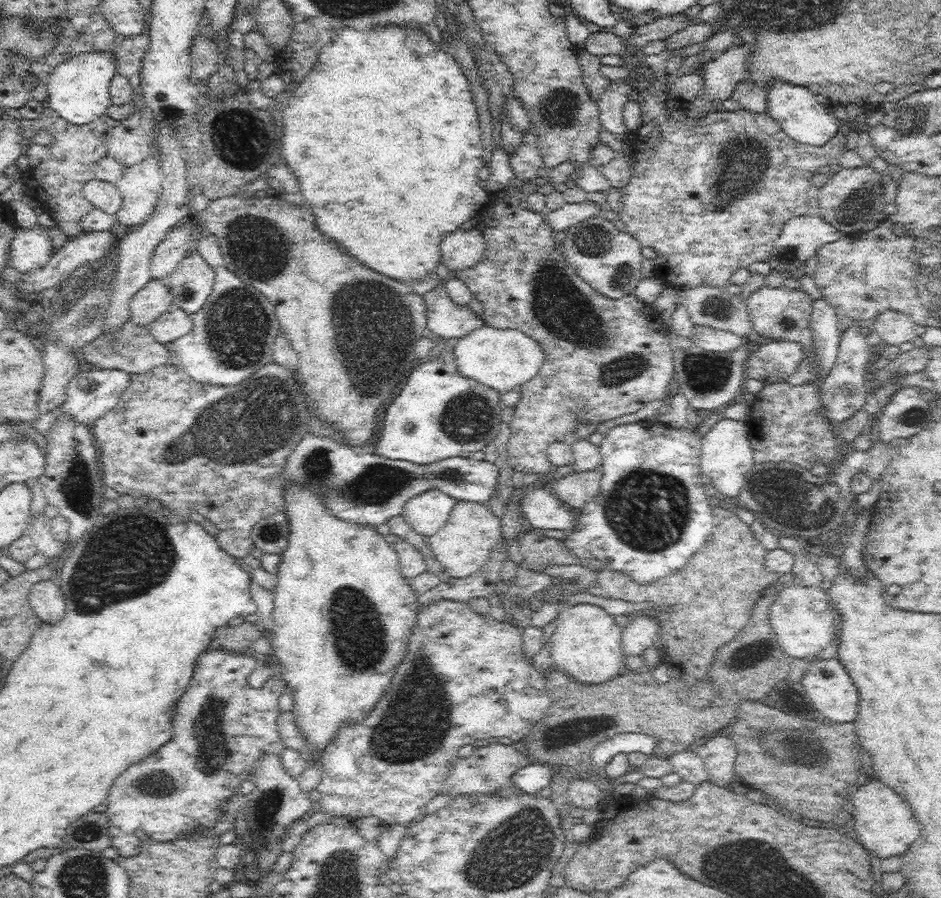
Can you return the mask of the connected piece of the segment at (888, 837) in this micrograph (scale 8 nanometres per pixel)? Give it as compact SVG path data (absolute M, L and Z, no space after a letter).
M882 780L866 781L850 796L851 816L858 842L880 858L900 855L920 836L920 824L904 798Z

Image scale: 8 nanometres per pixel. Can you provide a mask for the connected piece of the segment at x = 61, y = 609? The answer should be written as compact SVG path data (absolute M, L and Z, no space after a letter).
M57 580L38 582L28 596L28 607L40 624L57 624L66 610L66 600Z

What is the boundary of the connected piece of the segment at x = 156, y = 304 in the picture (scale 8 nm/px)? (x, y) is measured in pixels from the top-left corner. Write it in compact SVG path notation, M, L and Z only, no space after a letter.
M152 277L129 302L130 319L136 324L148 326L155 318L173 308L174 297L166 279Z

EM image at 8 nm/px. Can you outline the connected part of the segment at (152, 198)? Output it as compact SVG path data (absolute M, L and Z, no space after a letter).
M156 152L143 162L134 164L130 166L130 168L125 168L122 177L115 182L116 188L121 194L122 199L120 210L115 214L116 221L119 224L124 224L124 226L129 226L131 228L144 224L144 222L150 218L150 214L152 214L162 194L163 178L160 160Z

